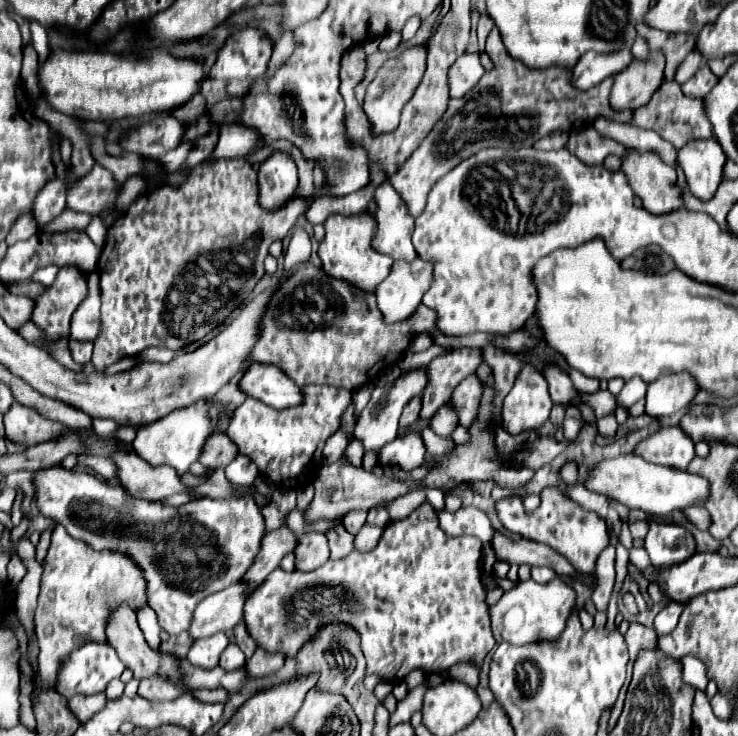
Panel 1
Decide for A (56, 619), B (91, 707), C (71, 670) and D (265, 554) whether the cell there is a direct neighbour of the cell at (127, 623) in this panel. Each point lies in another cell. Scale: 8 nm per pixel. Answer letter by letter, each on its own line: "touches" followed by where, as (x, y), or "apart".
A: touches (108, 615)
B: apart
C: touches (117, 654)
D: apart

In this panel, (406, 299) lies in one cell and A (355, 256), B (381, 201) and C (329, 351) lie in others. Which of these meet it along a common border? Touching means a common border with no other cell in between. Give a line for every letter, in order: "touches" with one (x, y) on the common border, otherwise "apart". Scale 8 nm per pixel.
A: touches (384, 277)
B: touches (405, 261)
C: touches (383, 316)

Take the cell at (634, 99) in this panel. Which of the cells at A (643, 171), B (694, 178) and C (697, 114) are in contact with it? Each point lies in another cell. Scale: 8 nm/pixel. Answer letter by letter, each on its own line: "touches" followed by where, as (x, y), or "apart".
A: apart
B: apart
C: touches (651, 96)

